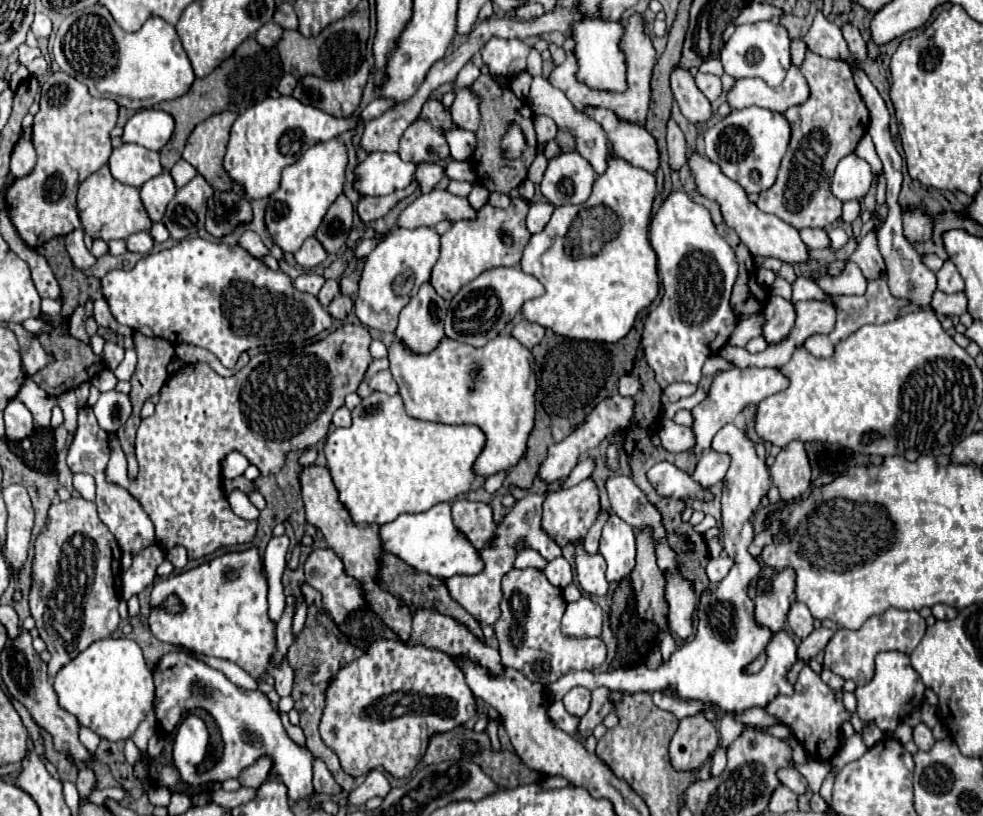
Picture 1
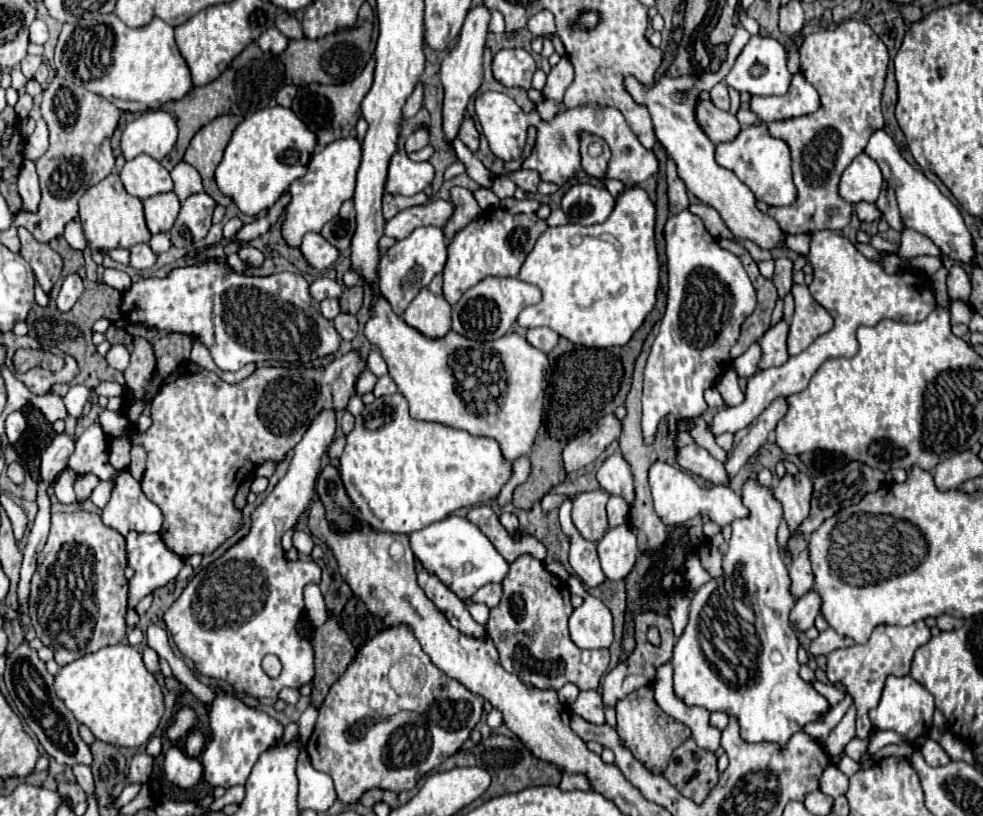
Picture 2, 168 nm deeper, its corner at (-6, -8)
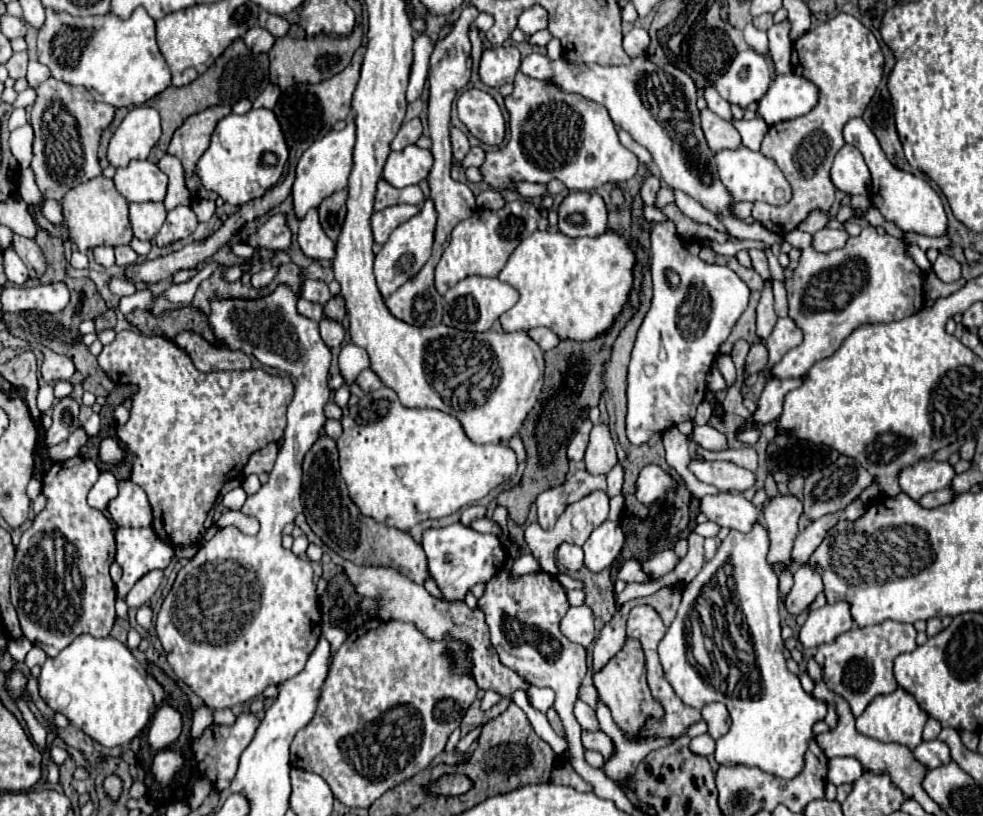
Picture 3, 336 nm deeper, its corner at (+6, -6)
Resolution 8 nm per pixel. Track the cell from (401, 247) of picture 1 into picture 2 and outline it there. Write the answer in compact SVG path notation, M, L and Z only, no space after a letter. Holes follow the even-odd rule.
M436 226L416 228L408 238L398 240L380 260L380 292L392 304L392 310L400 316L412 298L430 284L430 280L442 272L446 264L446 240L444 232ZM402 280L404 280L404 296L402 296Z

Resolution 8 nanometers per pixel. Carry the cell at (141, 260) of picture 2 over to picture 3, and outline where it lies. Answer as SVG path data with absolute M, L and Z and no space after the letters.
M116 246L116 264L118 266L130 266L138 260L138 254L130 246Z

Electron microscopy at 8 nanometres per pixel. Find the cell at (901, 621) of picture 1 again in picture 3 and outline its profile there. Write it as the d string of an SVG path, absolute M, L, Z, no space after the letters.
M884 620L874 626L852 628L850 632L838 636L836 642L818 646L814 660L822 666L822 678L826 680L826 686L850 704L854 716L860 716L874 696L890 694L898 688L898 682L892 674L892 662L898 654L912 652L914 648L916 630L912 624Z

